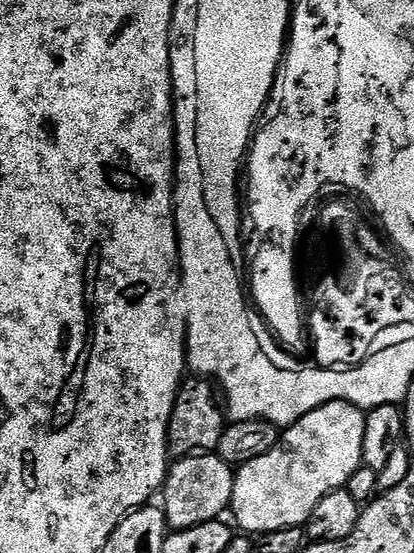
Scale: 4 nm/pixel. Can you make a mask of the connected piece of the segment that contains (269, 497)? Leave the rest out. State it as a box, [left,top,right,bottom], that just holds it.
[232,402,366,536]

